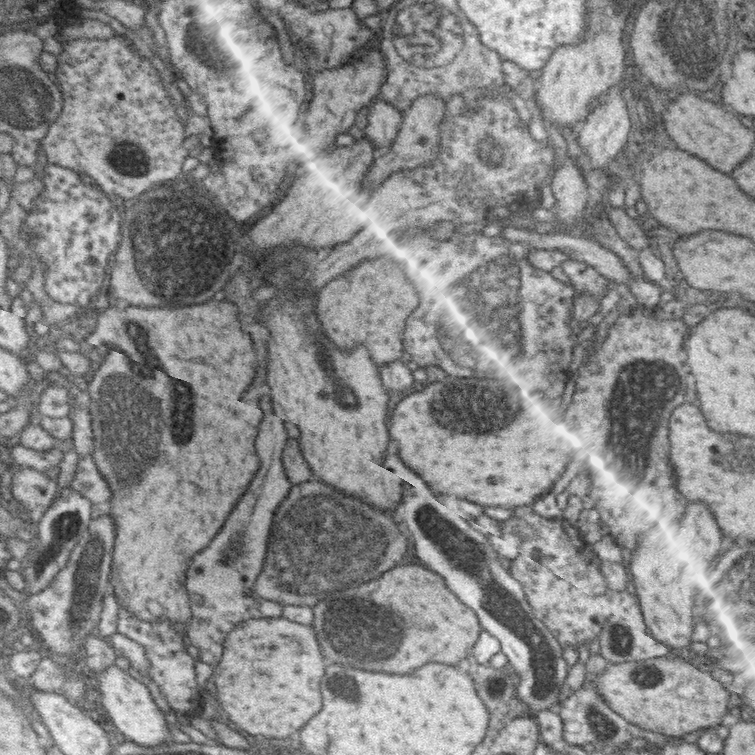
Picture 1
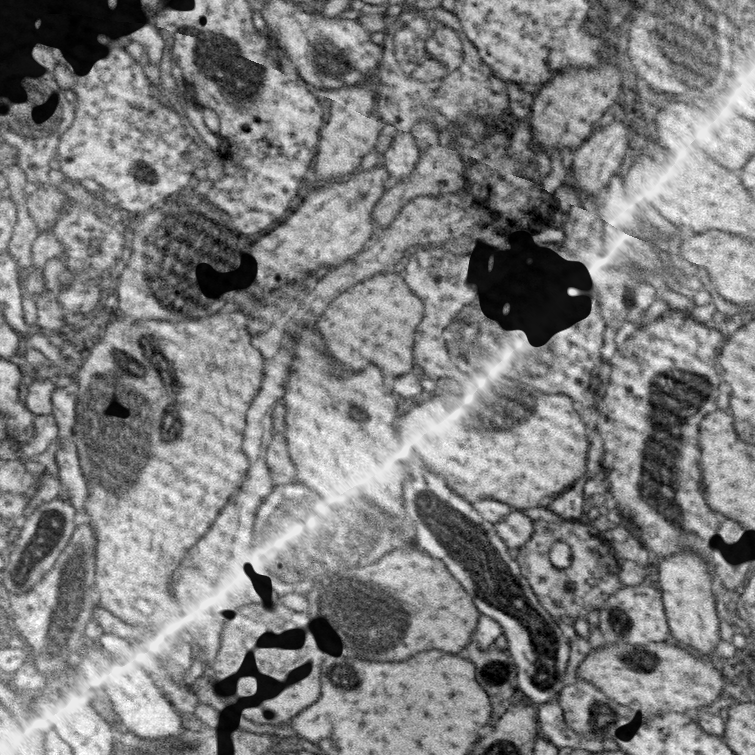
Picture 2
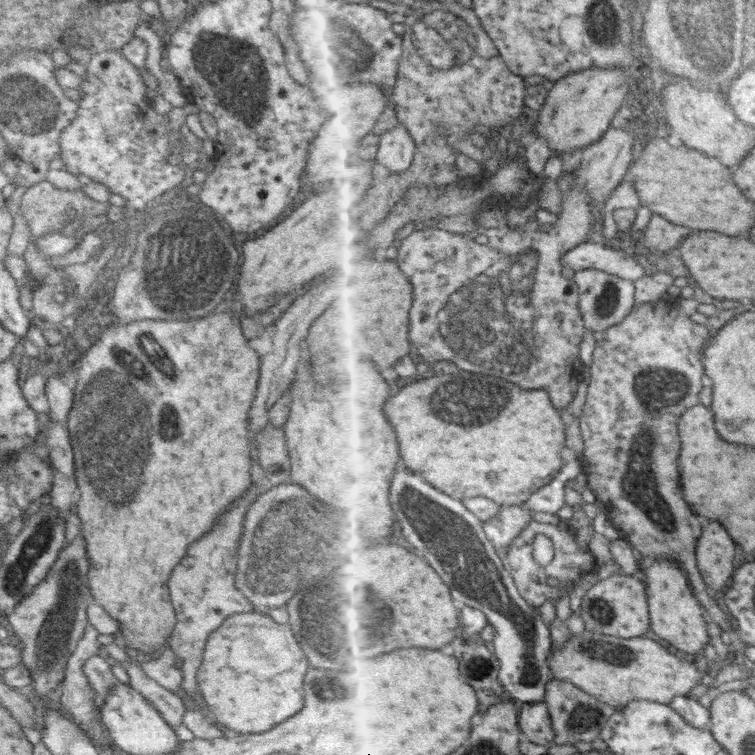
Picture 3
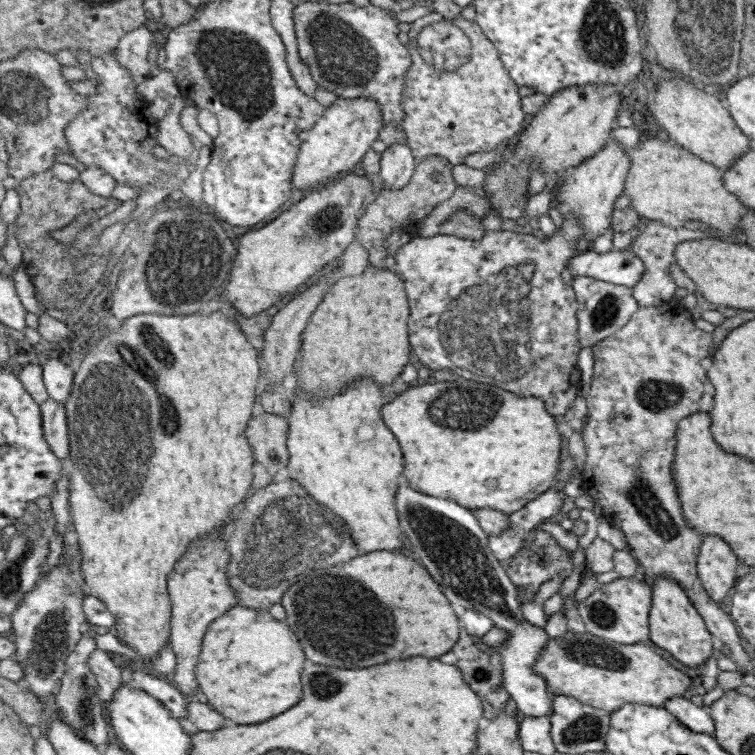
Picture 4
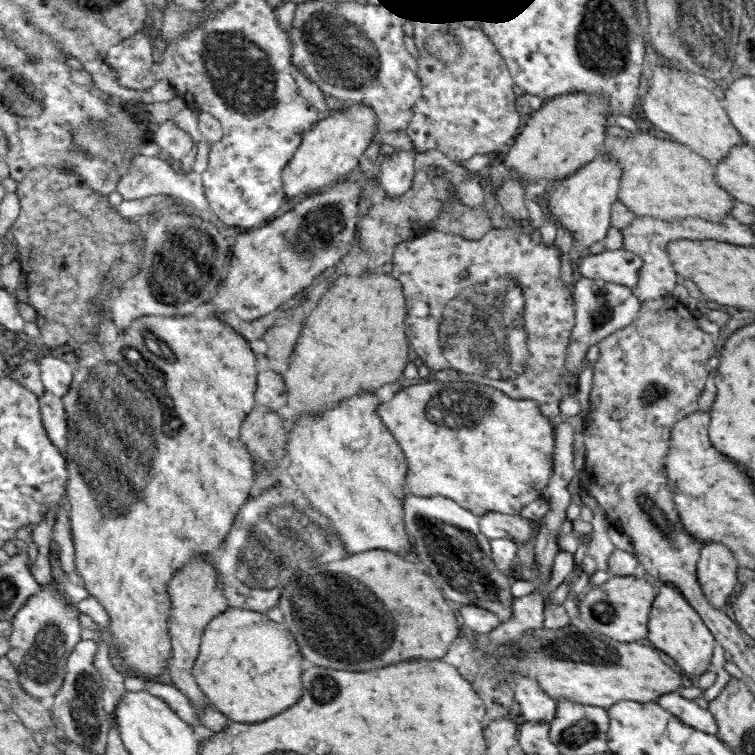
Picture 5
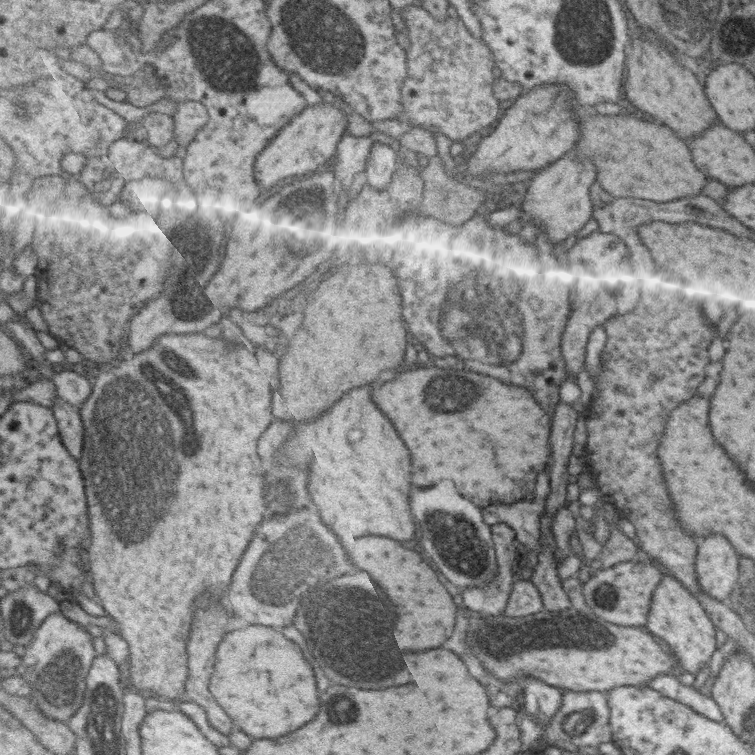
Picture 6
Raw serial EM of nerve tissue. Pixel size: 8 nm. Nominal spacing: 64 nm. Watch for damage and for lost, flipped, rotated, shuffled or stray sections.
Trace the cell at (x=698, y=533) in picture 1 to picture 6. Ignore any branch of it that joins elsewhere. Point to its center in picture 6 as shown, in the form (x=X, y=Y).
(x=716, y=564)

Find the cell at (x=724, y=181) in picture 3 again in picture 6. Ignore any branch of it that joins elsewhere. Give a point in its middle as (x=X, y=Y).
(x=635, y=158)

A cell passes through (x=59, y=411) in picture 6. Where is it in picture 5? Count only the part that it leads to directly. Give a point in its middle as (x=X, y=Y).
(x=56, y=417)

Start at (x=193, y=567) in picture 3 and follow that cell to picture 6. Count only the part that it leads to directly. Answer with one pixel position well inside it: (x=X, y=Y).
(x=213, y=618)

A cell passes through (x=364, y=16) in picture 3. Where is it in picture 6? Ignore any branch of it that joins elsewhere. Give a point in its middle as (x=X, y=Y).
(x=342, y=41)

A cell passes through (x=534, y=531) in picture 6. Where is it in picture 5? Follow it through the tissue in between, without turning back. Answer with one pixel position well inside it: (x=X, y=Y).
(x=496, y=526)

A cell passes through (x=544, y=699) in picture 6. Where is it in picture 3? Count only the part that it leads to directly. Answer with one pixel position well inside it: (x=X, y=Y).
(x=454, y=541)

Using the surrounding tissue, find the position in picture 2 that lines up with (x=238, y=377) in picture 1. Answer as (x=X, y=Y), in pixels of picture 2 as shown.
(x=248, y=387)

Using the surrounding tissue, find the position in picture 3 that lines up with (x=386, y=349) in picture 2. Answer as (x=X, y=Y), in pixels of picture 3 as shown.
(x=381, y=333)

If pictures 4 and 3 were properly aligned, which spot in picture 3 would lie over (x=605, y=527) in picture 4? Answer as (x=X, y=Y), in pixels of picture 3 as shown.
(x=604, y=520)

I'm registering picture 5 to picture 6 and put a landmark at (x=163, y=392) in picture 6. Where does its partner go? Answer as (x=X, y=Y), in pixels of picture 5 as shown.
(x=145, y=376)

